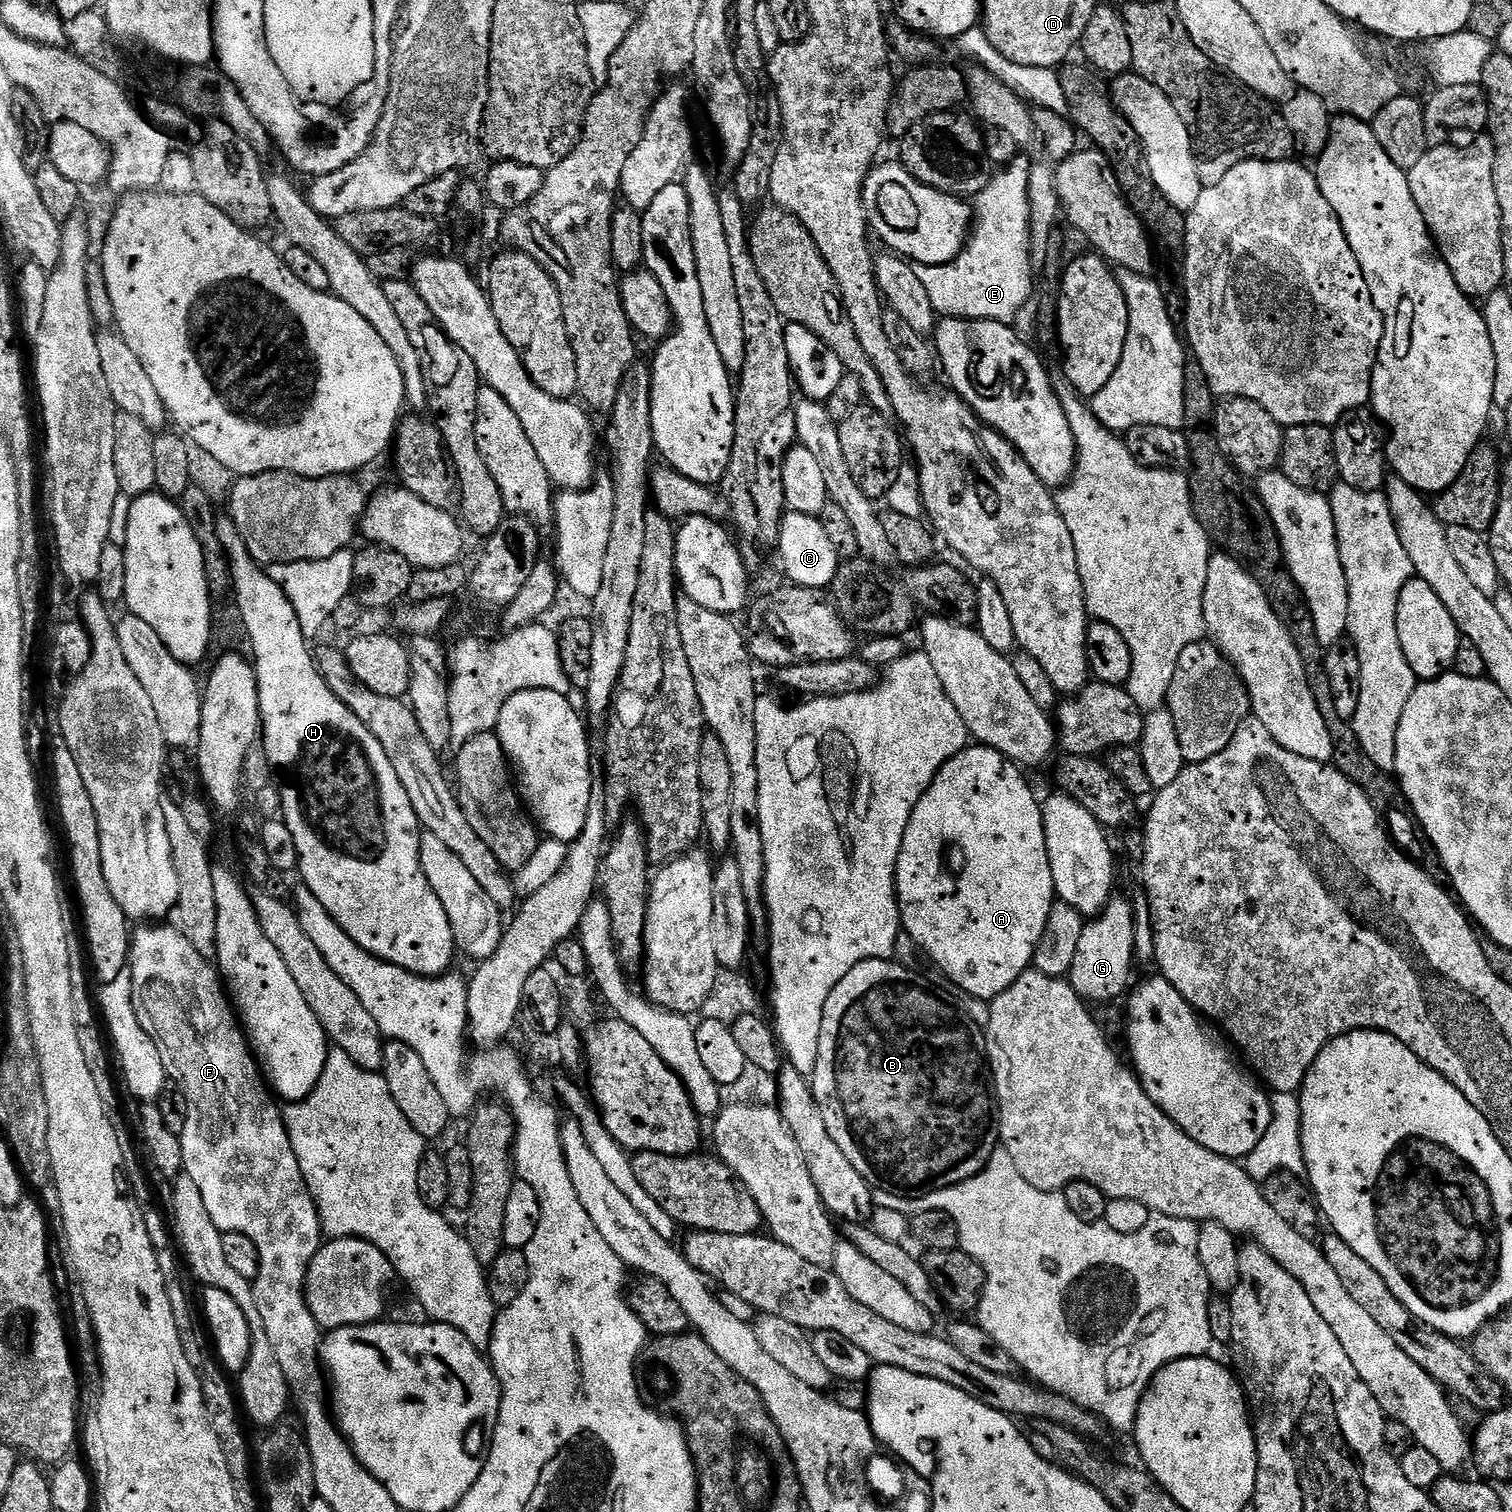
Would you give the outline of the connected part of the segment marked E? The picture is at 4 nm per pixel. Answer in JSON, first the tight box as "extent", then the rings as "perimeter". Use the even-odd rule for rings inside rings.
{"extent":[913,164,1032,320],"perimeter":[[[1012,164],[1005,172],[997,171],[980,195],[974,200],[974,227],[965,244],[949,264],[913,263],[914,274],[918,274],[922,286],[926,286],[926,294],[930,294],[930,302],[937,313],[944,318],[961,320],[1002,320],[1012,319],[1023,310],[1032,296],[1032,239],[1030,238],[1030,202],[1028,194],[1028,168],[1024,164]]]}

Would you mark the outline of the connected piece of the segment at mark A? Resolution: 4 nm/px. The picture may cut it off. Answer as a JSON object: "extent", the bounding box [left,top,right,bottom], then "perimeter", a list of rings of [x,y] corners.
{"extent":[896,746,1057,1002],"perimeter":[[[969,746],[957,756],[952,756],[940,768],[940,773],[932,784],[924,791],[918,806],[910,814],[910,822],[906,826],[906,834],[902,838],[902,850],[898,854],[898,866],[896,867],[896,899],[900,902],[900,922],[903,931],[907,932],[918,946],[924,948],[924,953],[935,962],[936,967],[948,977],[949,981],[961,992],[970,994],[979,1000],[989,1002],[996,999],[1018,978],[1023,972],[1033,967],[1036,958],[1036,947],[1042,938],[1042,932],[1046,930],[1046,924],[1050,918],[1050,910],[1057,903],[1056,887],[1054,886],[1054,874],[1050,870],[1050,858],[1046,850],[1046,830],[1044,829],[1044,810],[1041,801],[1036,801],[1028,780],[1012,761],[993,748],[983,746]]]}

